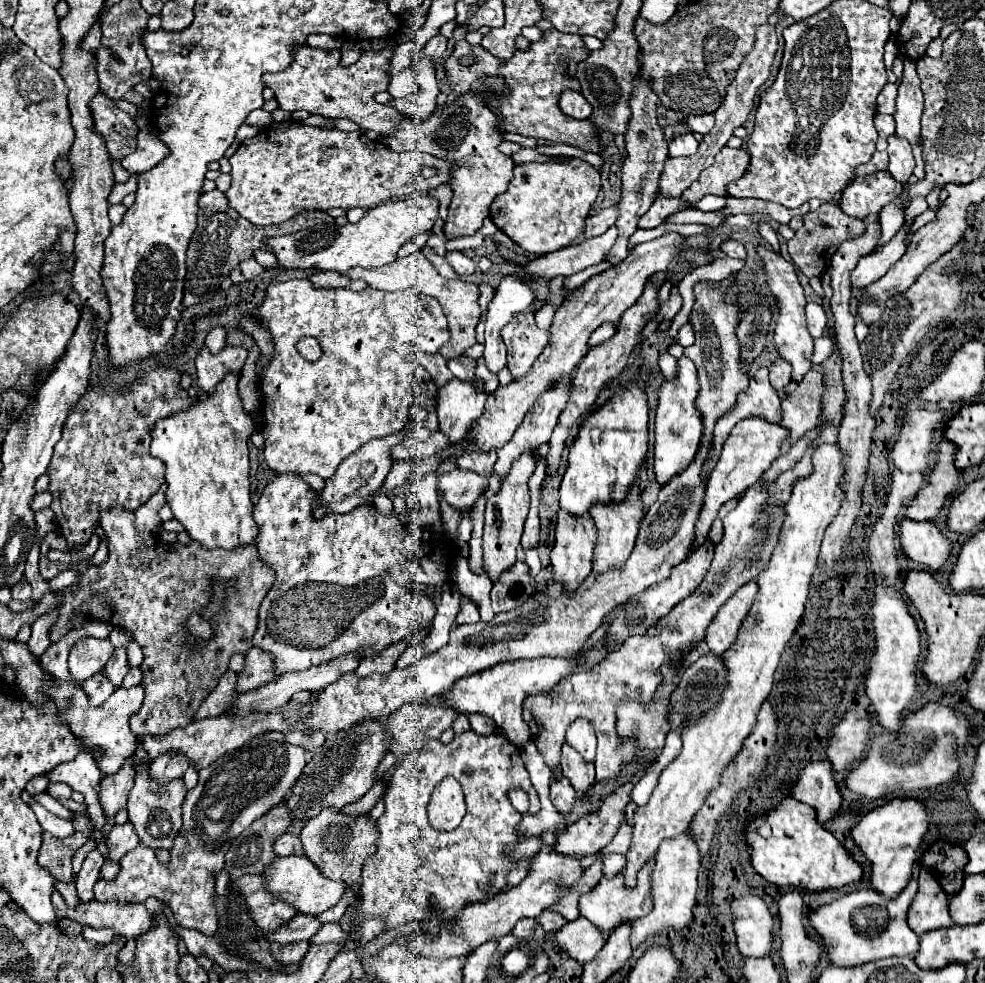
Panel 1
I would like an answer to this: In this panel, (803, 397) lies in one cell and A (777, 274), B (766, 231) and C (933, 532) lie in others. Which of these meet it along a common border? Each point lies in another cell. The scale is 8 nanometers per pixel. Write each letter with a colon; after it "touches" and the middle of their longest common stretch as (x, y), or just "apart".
A: touches (806, 374)
B: apart
C: apart

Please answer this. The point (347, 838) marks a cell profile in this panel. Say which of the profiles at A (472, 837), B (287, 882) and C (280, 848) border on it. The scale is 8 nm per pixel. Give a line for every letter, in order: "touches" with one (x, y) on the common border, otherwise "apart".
A: touches (363, 867)
B: touches (321, 873)
C: touches (301, 844)

